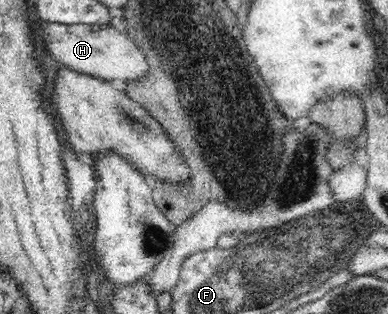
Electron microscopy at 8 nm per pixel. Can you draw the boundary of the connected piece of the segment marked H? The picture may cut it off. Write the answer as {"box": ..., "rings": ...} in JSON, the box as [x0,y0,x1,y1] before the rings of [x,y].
{"box":[39,19,149,83],"rings":[[[42,19],[39,22],[47,49],[61,66],[107,82],[117,80],[126,83],[148,77],[149,64],[145,60],[145,52],[127,34],[121,34],[111,26],[63,25]]]}

